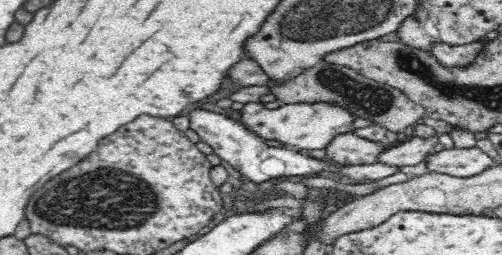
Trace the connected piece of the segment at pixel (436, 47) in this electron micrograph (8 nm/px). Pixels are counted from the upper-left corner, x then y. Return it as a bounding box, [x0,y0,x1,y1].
[431,38,486,67]

